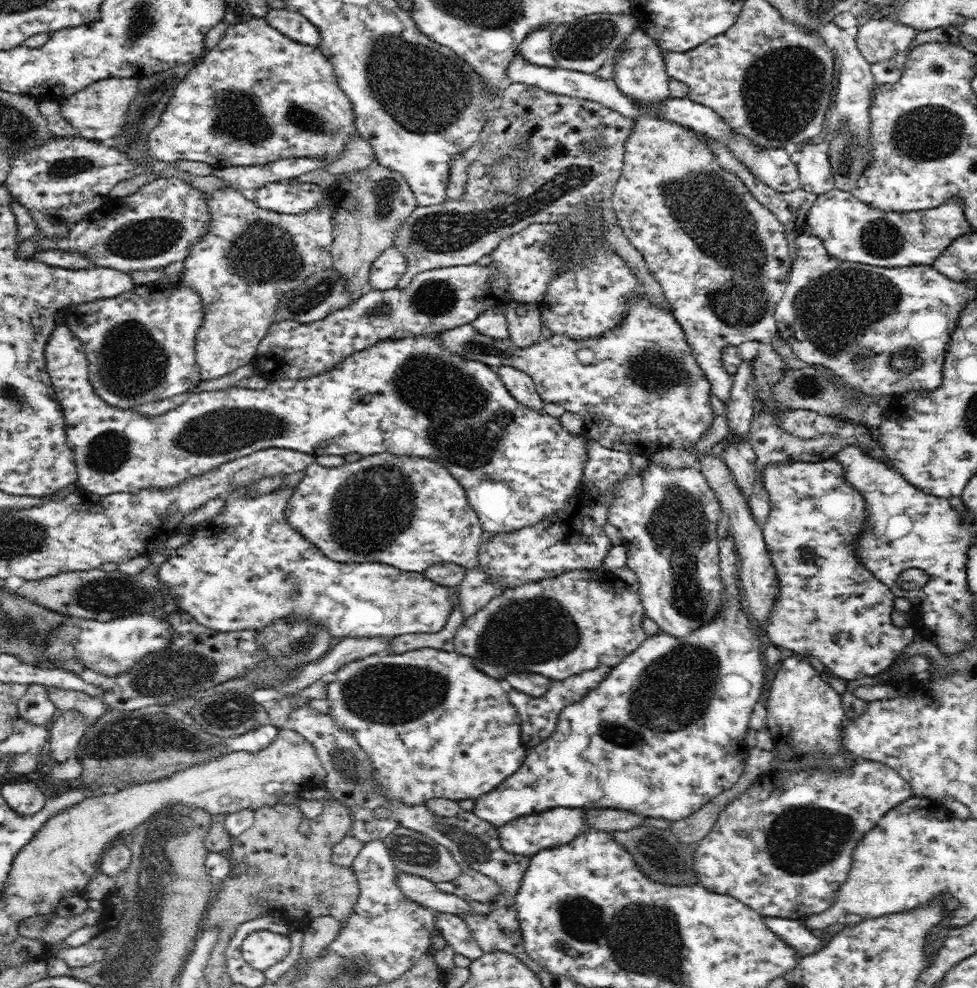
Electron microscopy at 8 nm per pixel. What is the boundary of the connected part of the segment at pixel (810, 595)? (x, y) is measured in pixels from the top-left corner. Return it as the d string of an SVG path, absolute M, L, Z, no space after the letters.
M834 458L822 462L778 462L778 464L766 466L764 472L762 472L762 477L764 477L764 487L766 487L770 499L770 514L761 525L763 527L766 549L770 553L772 565L776 569L778 587L780 587L780 590L778 590L779 598L775 603L767 625L766 632L768 637L776 647L785 653L799 653L803 656L809 654L818 659L827 670L835 674L835 677L839 677L846 682L857 678L876 677L880 673L885 672L903 654L904 648L910 642L916 640L917 637L914 630L898 628L898 626L892 624L891 616L892 612L895 611L894 594L889 589L889 586L886 586L886 584L874 577L874 574L870 573L862 565L862 561L858 560L858 555L854 551L854 538L857 538L858 534L866 526L866 501L864 501L862 493L846 483L844 474L846 474L846 469L842 467L842 463Z

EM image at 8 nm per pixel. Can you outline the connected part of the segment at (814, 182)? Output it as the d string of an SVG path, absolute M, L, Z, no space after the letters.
M817 145L803 146L802 159L796 164L801 189L812 194L826 194L835 188L829 157Z

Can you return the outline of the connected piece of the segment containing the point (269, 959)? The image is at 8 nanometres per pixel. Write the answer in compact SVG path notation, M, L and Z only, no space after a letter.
M255 930L244 938L241 953L252 968L264 971L282 962L290 949L289 935L270 930Z

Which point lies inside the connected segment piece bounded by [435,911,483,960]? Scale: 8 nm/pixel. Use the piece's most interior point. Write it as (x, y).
(453, 928)

